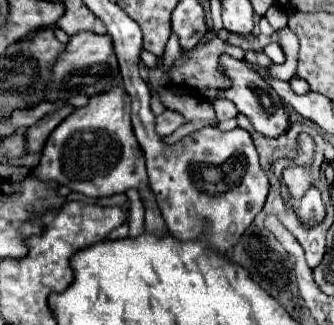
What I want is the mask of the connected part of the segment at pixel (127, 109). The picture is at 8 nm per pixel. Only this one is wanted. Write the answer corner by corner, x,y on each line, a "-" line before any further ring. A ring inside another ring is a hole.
111,87
99,95
93,95
89,103
75,109
47,139
39,167
33,171
41,179
57,181
75,193
87,197
109,197
115,193
125,193
135,187
145,203
145,231
157,237
167,235
165,221
157,209
155,197
149,189
145,173
145,157
135,139
131,127
131,97
123,87

